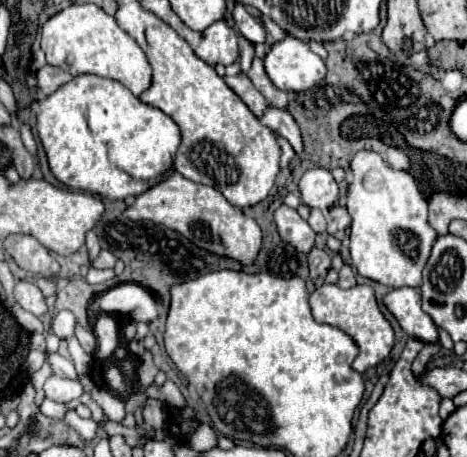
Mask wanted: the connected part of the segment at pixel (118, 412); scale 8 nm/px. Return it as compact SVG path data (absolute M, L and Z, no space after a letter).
M93 387L91 389L91 397L101 405L101 409L105 411L105 415L111 421L121 421L125 417L125 405L123 405L123 401L119 397L115 397L111 391Z

